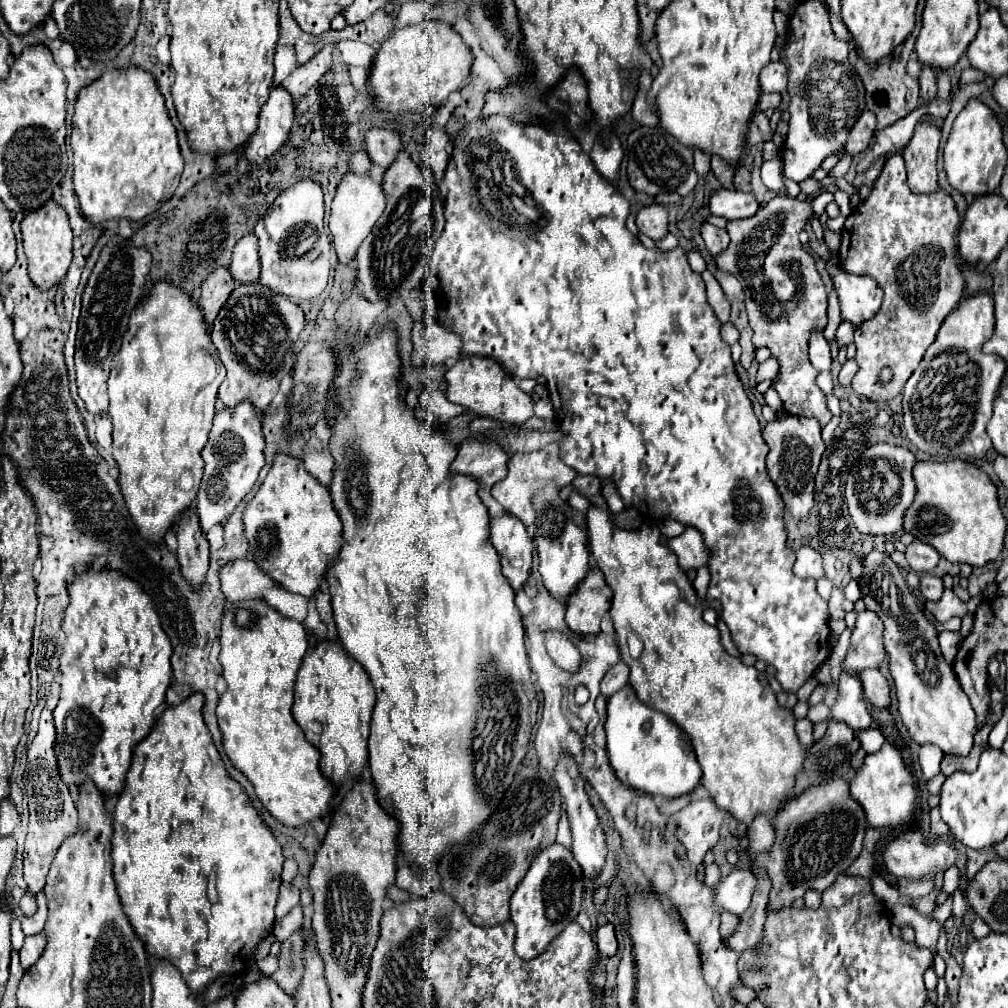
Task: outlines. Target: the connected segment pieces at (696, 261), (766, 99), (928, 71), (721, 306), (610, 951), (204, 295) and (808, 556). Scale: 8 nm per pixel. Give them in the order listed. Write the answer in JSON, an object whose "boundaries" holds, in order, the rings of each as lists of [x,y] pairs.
{"boundaries":[[[[691,250],[691,252],[687,254],[687,258],[689,258],[689,266],[691,266],[691,270],[693,270],[693,272],[701,274],[701,272],[707,268],[707,266],[705,266],[703,256],[701,256],[697,250]]],[[[759,92],[759,100],[757,100],[757,108],[759,110],[767,110],[767,108],[771,108],[771,110],[775,110],[777,106],[779,106],[779,102],[781,102],[781,96],[779,94],[767,94],[767,92]]],[[[921,66],[919,74],[919,86],[921,86],[921,100],[929,102],[937,94],[937,82],[935,82],[935,70],[931,66]]],[[[705,270],[701,276],[703,276],[703,282],[707,286],[707,300],[709,300],[711,308],[715,310],[715,316],[721,322],[729,322],[729,300],[725,296],[725,292],[721,290],[719,282],[715,280],[715,276],[709,270]]],[[[607,922],[597,928],[597,948],[603,956],[613,956],[617,952],[617,938],[615,938],[615,926],[613,922]]],[[[217,268],[213,274],[207,276],[207,280],[201,284],[201,298],[199,298],[199,308],[203,310],[203,320],[211,326],[213,320],[217,318],[221,306],[233,292],[235,282],[233,276],[229,274],[227,268]]],[[[803,546],[797,550],[797,562],[795,562],[795,574],[801,578],[815,578],[819,580],[823,576],[823,560],[821,554],[811,548],[811,546]]]]}

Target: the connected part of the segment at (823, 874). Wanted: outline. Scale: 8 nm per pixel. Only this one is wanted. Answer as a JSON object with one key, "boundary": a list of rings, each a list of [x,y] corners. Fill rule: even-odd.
{"boundary":[[[833,778],[825,784],[811,786],[799,798],[787,802],[777,816],[771,818],[775,830],[775,844],[769,852],[745,854],[751,866],[767,868],[773,890],[769,894],[769,908],[791,906],[795,898],[803,898],[807,890],[819,890],[831,886],[831,882],[843,874],[849,864],[861,854],[861,842],[867,828],[863,808],[849,796],[849,782]]]}

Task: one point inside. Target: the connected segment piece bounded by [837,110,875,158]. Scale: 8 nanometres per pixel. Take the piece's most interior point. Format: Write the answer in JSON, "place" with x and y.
{"place":[859,138]}

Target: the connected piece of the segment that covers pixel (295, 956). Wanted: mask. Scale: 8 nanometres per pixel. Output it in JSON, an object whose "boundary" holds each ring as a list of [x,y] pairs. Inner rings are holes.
{"boundary":[[[297,928],[287,940],[281,942],[279,952],[279,968],[269,976],[273,978],[291,998],[295,998],[295,992],[301,982],[301,960],[305,950],[305,928]]]}

